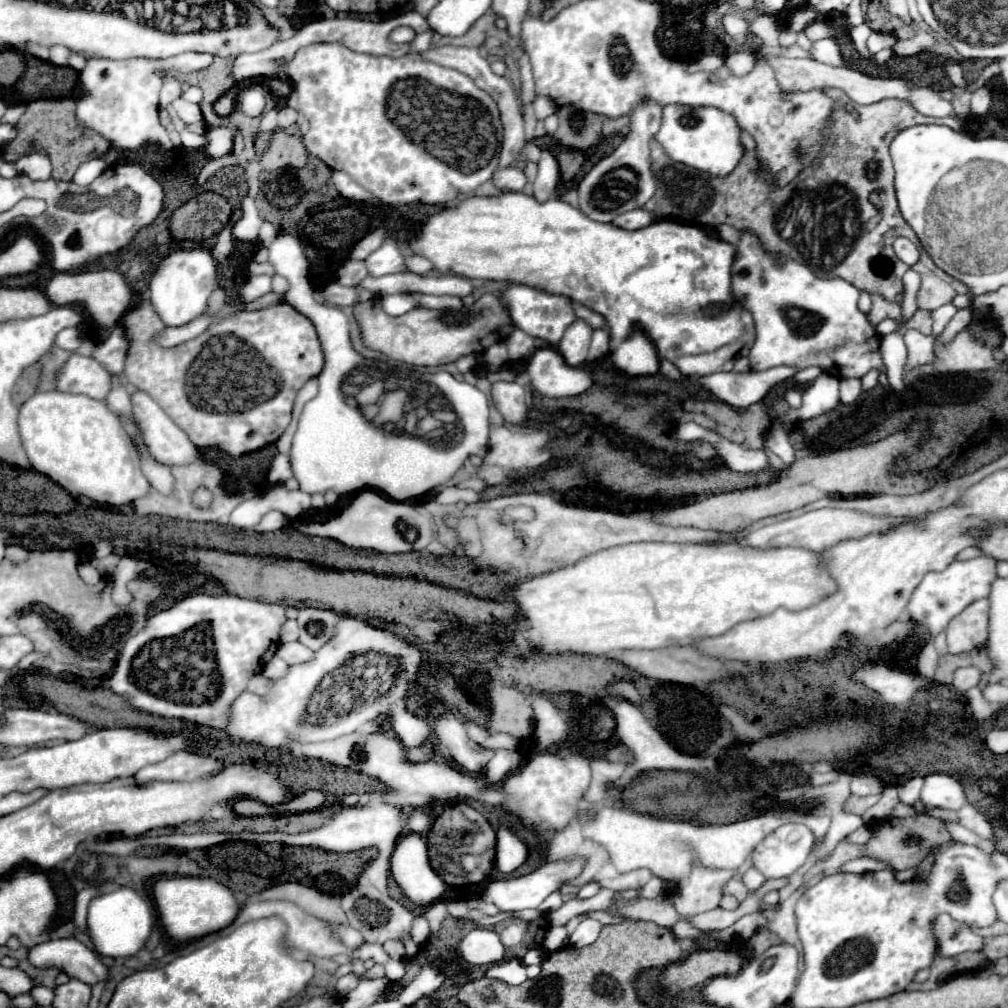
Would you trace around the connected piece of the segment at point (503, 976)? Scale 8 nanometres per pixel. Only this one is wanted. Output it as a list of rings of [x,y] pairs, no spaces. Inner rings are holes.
[[[507,960],[503,964],[493,964],[487,974],[489,978],[497,978],[507,982],[507,984],[513,984],[513,986],[519,986],[527,980],[527,974],[525,974],[525,966],[521,964],[521,960]]]

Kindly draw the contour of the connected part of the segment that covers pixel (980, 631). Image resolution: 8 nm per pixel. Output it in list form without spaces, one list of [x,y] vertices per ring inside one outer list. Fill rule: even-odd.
[[[983,598],[967,606],[949,622],[945,634],[949,654],[961,654],[985,644],[989,638],[989,600]]]

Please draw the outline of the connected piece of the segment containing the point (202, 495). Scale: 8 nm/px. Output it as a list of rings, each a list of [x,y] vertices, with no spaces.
[[[207,486],[195,488],[195,492],[193,492],[193,504],[195,504],[197,508],[207,510],[207,508],[211,506],[211,502],[213,502],[213,492],[211,492]]]

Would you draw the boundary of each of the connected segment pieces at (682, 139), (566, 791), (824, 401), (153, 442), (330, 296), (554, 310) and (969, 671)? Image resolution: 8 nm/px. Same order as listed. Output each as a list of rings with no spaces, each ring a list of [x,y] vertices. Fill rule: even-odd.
[[[665,106],[663,124],[655,138],[667,150],[671,160],[721,178],[729,176],[745,154],[745,146],[741,144],[741,126],[737,124],[737,120],[731,114],[711,106]]]
[[[537,752],[521,770],[503,782],[503,790],[509,796],[505,808],[521,818],[523,824],[535,830],[557,832],[563,830],[579,814],[577,802],[583,798],[591,782],[591,766],[583,756],[573,754],[571,758],[561,758],[551,752]]]
[[[821,374],[815,382],[805,386],[803,406],[799,410],[789,410],[787,420],[791,424],[797,424],[801,420],[811,420],[835,410],[839,404],[841,404],[839,378],[831,378],[831,374]]]
[[[135,392],[131,396],[131,402],[133,402],[133,416],[135,416],[139,428],[143,430],[147,448],[155,460],[159,460],[161,464],[167,464],[167,466],[187,466],[187,464],[201,460],[199,448],[189,440],[189,436],[179,426],[175,426],[175,422],[159,408],[159,404],[151,396],[147,396],[145,392]]]
[[[331,282],[321,290],[321,298],[331,306],[351,306],[355,304],[357,288],[347,288],[337,282]]]
[[[509,286],[503,290],[503,300],[507,302],[511,320],[517,328],[521,328],[525,334],[533,338],[541,338],[549,344],[557,344],[563,336],[563,332],[577,320],[577,314],[573,310],[573,300],[569,296],[555,296],[547,292],[537,292],[535,288],[529,286]]]
[[[969,666],[969,668],[959,668],[959,670],[955,672],[955,682],[953,682],[953,686],[955,686],[957,690],[961,690],[961,692],[967,692],[969,688],[979,686],[981,676],[983,676],[983,674],[981,674],[979,668],[973,668],[973,666]]]

